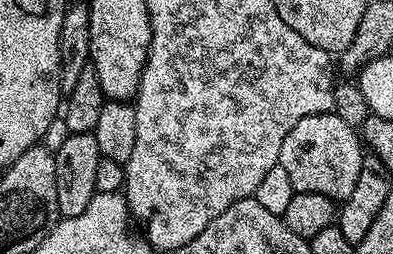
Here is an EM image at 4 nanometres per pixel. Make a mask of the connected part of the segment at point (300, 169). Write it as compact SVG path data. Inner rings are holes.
M330 111L305 117L297 121L293 129L285 136L279 154L279 167L289 173L289 181L293 181L295 191L305 193L321 193L336 201L347 199L357 186L357 177L361 177L361 169L365 158L365 147L361 135L356 128L349 126L341 117Z

